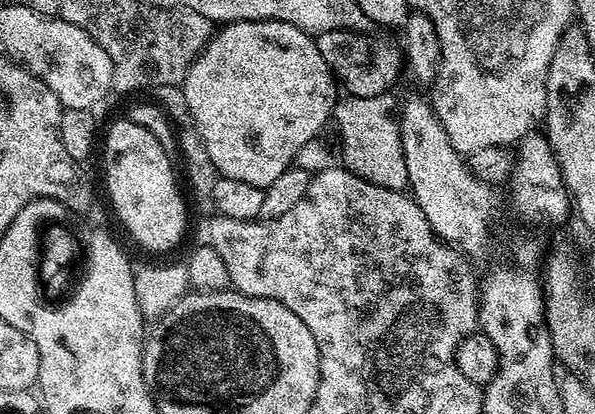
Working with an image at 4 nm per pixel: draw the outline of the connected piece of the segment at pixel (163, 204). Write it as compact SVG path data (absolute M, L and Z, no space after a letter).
M127 120L116 122L109 128L108 135L102 138L102 150L103 146L104 186L108 189L112 210L124 225L125 232L144 250L164 254L174 249L184 238L188 210L176 183L173 159L146 128L138 128L138 124Z

